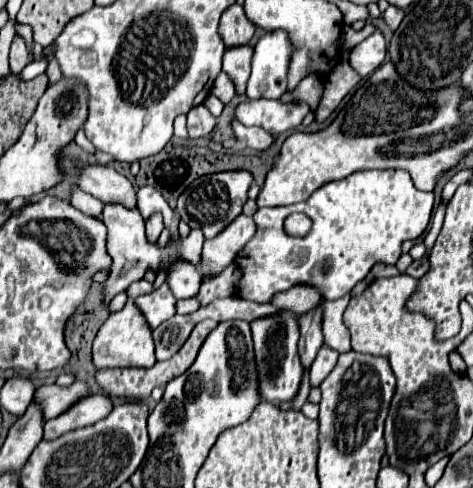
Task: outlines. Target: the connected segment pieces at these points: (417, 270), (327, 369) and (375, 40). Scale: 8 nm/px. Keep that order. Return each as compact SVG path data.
M427 258L420 260L414 260L413 263L406 270L405 274L412 276L413 278L421 278L429 268L429 262Z
M322 344L322 348L318 350L312 366L310 366L310 384L318 386L336 366L338 360L338 352L334 348L330 348L328 344Z
M376 28L366 40L362 40L356 48L352 48L350 66L360 76L368 76L382 64L384 56L386 56L386 40L382 32Z

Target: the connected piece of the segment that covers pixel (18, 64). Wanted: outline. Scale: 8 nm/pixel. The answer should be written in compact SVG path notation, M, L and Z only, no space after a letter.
M16 32L11 44L11 72L15 75L19 74L30 60L32 60L30 56L26 58L26 44L24 44L24 38L22 38L22 34Z

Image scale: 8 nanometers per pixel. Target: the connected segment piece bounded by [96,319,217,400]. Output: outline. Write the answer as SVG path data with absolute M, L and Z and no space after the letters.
M212 319L199 322L192 330L190 338L186 340L186 344L184 344L170 360L166 360L166 362L156 362L152 368L122 368L122 370L116 368L116 370L100 370L100 372L96 372L96 382L100 384L100 388L102 388L108 396L146 400L146 398L150 396L150 392L154 390L154 386L164 388L172 378L184 374L184 372L192 366L192 362L194 362L194 358L196 358L200 346L202 346L202 342L204 342L206 336L210 334L210 330L213 330L216 326L217 322Z

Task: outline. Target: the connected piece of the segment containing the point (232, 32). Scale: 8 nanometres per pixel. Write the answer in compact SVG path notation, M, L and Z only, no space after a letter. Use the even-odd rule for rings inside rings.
M232 4L220 20L220 36L224 38L224 44L238 46L238 44L248 44L250 38L254 36L256 24L246 18L246 12L240 4Z

